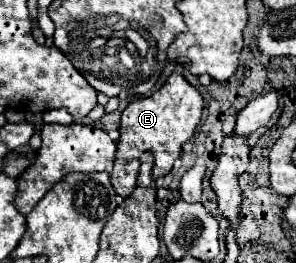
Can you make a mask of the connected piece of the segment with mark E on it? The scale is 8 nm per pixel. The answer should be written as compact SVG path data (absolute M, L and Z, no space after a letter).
M180 63L174 73L168 77L168 81L152 93L150 97L144 99L134 99L124 111L122 111L122 121L120 121L120 139L118 139L118 151L116 151L116 161L114 169L110 173L112 185L118 195L128 197L138 179L138 165L140 165L140 155L144 151L152 151L156 159L156 177L168 175L172 171L174 161L180 155L180 149L186 141L192 139L204 111L204 99L198 93L196 87L192 87L184 75L184 65Z

